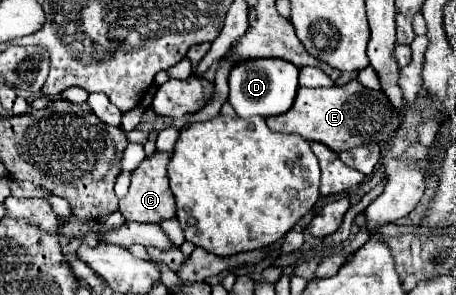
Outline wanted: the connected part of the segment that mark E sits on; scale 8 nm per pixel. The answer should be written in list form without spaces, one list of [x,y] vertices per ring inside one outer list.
[[[351,79],[345,85],[331,85],[319,89],[299,87],[293,107],[283,115],[267,117],[267,125],[273,131],[297,133],[307,141],[319,141],[335,153],[343,153],[365,143],[389,141],[401,129],[403,115],[391,105],[391,101],[381,89],[371,91],[363,87],[357,79]]]

